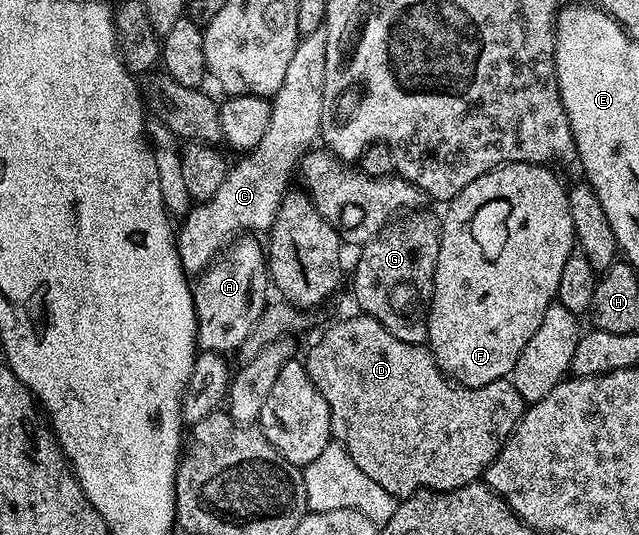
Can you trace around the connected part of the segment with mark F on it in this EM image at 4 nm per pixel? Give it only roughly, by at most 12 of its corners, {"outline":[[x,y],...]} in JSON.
{"outline":[[505,162],[447,203],[426,345],[508,378],[576,233],[565,183]]}

